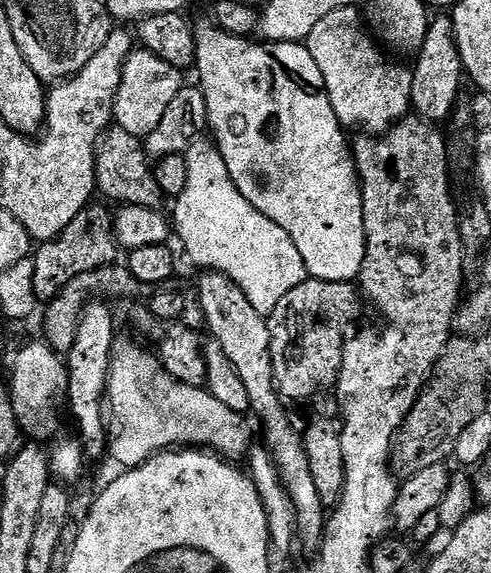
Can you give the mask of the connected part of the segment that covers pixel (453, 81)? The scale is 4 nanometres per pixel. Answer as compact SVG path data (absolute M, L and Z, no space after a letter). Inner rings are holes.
M431 18L430 28L424 37L424 45L416 56L416 62L413 64L412 74L412 97L410 98L413 110L421 118L435 124L449 120L450 116L456 110L454 102L458 99L458 90L464 83L464 72L462 70L462 58L458 52L458 46L454 40L454 20Z

